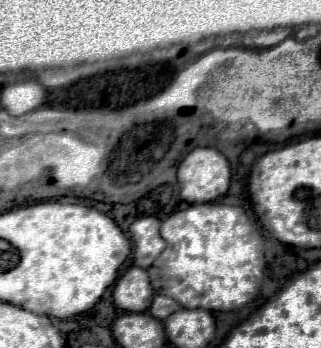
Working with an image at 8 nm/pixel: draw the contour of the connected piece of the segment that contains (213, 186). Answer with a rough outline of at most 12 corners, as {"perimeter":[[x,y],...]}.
{"perimeter":[[197,147],[177,169],[179,197],[209,203],[231,183],[229,161]]}

